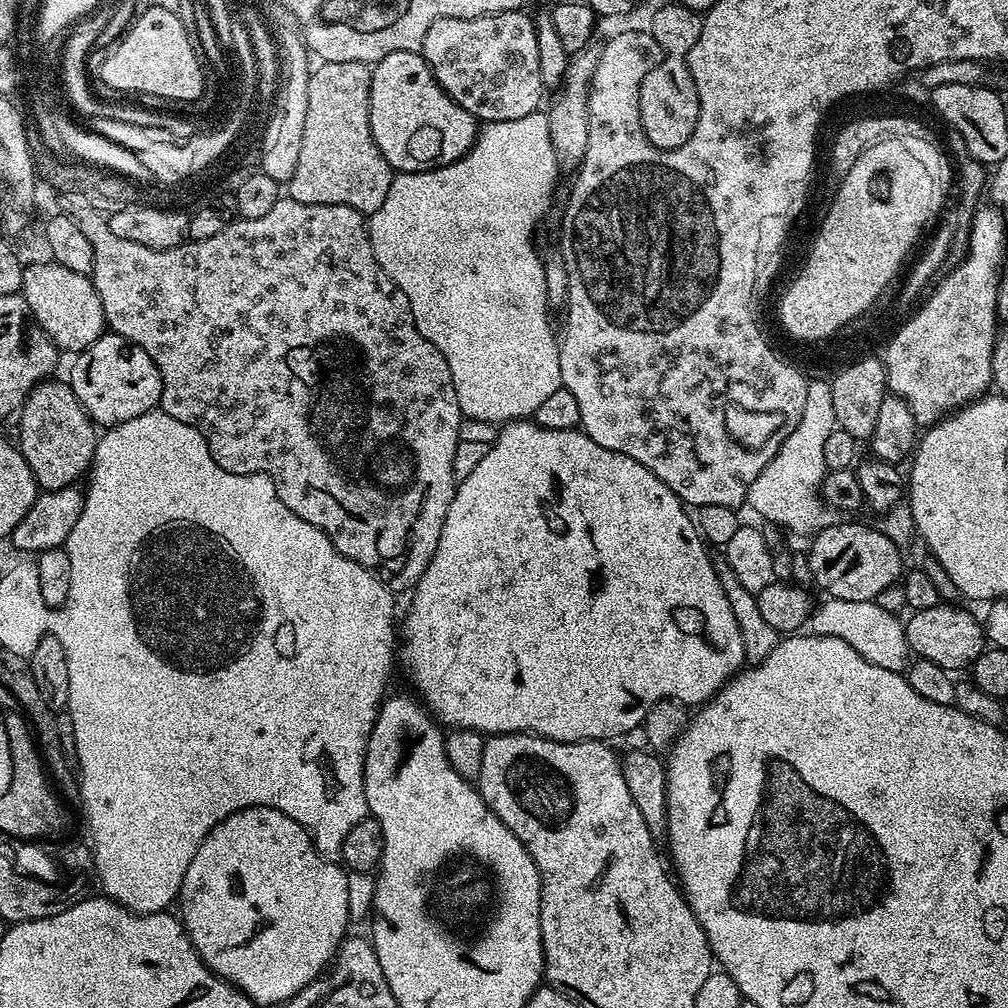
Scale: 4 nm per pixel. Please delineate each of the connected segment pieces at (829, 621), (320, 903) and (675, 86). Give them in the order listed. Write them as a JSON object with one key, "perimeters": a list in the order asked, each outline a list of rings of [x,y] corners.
{"perimeters":[[[[824,598],[812,609],[810,617],[810,632],[813,636],[829,636],[830,638],[842,638],[842,642],[854,646],[857,657],[865,664],[882,666],[882,670],[903,673],[904,667],[910,661],[910,649],[905,621],[890,610],[882,610],[875,600],[866,602],[846,602]]],[[[270,806],[239,808],[234,814],[230,814],[222,822],[218,822],[218,826],[214,826],[214,830],[210,830],[210,834],[206,834],[202,846],[198,846],[198,854],[194,854],[194,862],[190,862],[184,880],[180,884],[178,905],[180,904],[181,913],[179,912],[179,915],[182,917],[184,929],[188,931],[188,937],[194,950],[215,976],[220,976],[228,984],[233,984],[240,992],[245,992],[252,999],[253,1005],[278,1006],[282,1002],[294,998],[294,994],[302,991],[336,959],[336,952],[340,948],[341,942],[346,939],[346,933],[349,931],[347,928],[350,928],[348,877],[349,873],[337,861],[326,860],[320,855],[320,851],[314,846],[308,831],[298,822],[294,822],[294,818],[282,814],[282,810],[274,810]]],[[[667,55],[658,67],[650,70],[639,90],[639,114],[651,144],[658,149],[677,149],[686,142],[697,125],[700,103],[687,61]]]]}

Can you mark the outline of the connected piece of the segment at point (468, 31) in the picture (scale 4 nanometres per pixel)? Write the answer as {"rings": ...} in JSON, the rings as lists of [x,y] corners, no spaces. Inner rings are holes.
{"rings":[[[527,11],[499,12],[493,16],[478,18],[438,18],[430,30],[426,30],[422,55],[434,78],[472,116],[480,122],[506,122],[514,118],[526,118],[526,114],[541,107],[540,99],[546,94],[542,74],[539,73],[538,38],[536,21]]]}

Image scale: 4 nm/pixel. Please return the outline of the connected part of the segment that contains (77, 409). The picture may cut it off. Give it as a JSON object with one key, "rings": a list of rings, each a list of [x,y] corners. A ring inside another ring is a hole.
{"rings":[[[47,380],[37,384],[33,389],[31,394],[24,401],[21,410],[18,414],[18,419],[20,419],[20,440],[18,439],[18,447],[23,457],[26,458],[27,465],[30,466],[32,473],[35,476],[37,485],[43,491],[52,491],[54,489],[64,489],[75,485],[76,481],[81,475],[81,478],[91,469],[93,462],[95,461],[98,437],[98,428],[92,417],[85,411],[84,407],[81,405],[80,399],[74,394],[72,387],[69,383],[54,382],[55,380]]]}

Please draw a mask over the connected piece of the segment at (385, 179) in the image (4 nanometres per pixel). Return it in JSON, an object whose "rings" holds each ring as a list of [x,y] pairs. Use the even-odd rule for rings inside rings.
{"rings":[[[362,62],[321,63],[320,69],[308,77],[310,102],[306,102],[306,126],[302,129],[302,151],[298,154],[300,170],[287,181],[286,192],[291,199],[307,204],[337,204],[371,214],[382,206],[386,190],[390,190],[394,170],[386,162],[374,134],[370,130],[370,82],[372,68]]]}

